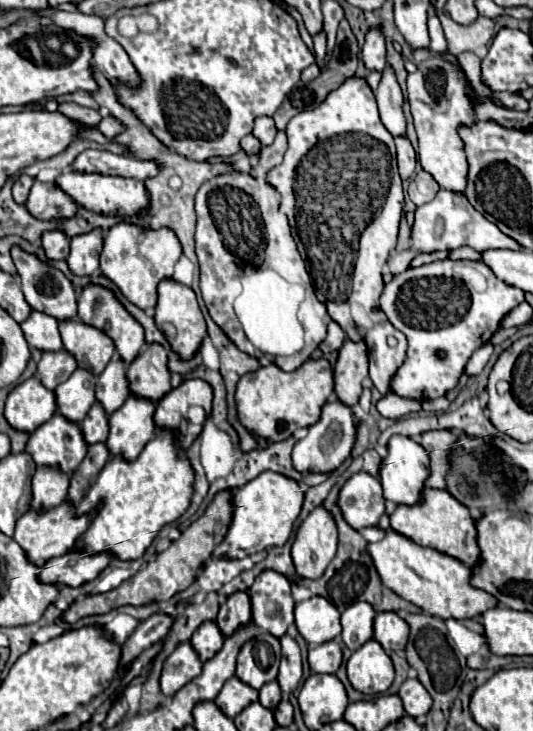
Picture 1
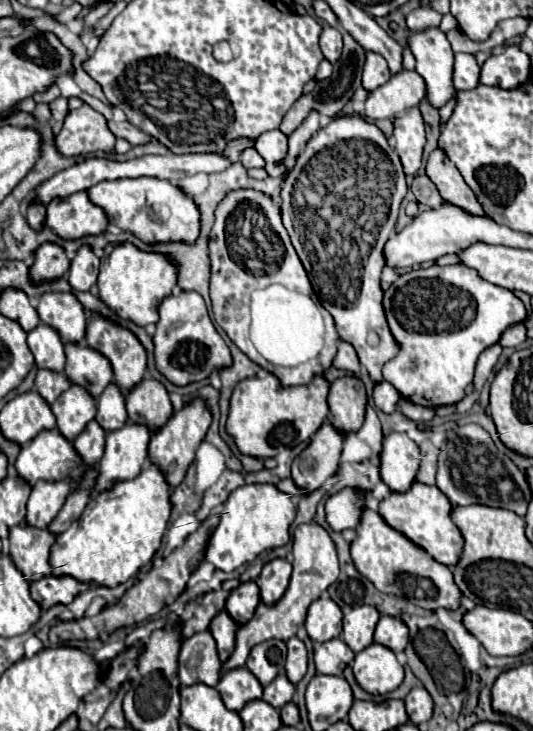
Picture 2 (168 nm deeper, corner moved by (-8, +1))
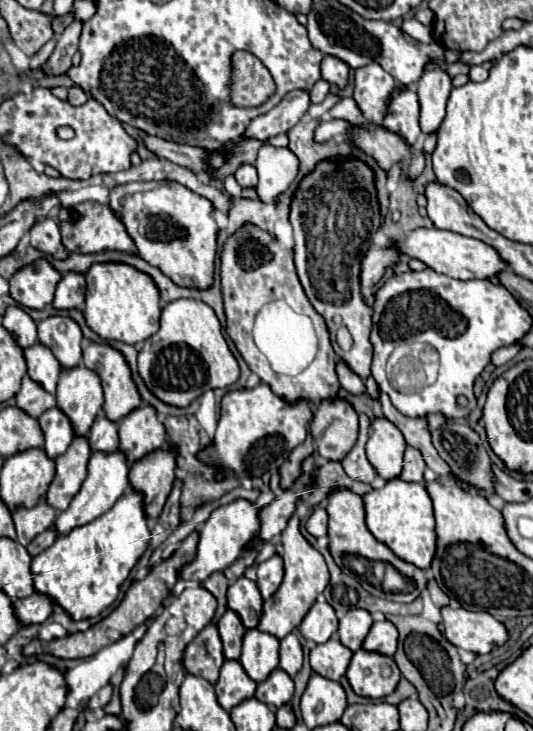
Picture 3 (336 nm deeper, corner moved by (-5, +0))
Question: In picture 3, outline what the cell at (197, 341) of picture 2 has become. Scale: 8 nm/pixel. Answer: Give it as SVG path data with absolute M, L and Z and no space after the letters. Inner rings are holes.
M177 299L163 305L161 327L139 351L139 373L145 385L165 403L187 407L207 389L227 387L239 379L239 365L221 333L213 309L197 299Z

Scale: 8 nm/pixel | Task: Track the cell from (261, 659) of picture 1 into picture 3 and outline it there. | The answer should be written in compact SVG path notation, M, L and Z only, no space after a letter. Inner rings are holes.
M249 629L243 639L239 663L253 681L265 681L279 665L279 639L257 629Z

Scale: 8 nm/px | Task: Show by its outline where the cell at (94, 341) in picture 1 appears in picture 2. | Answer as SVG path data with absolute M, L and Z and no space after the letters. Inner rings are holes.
M66 344L64 374L72 384L86 388L86 392L94 398L98 398L114 378L110 362L100 352L80 344Z

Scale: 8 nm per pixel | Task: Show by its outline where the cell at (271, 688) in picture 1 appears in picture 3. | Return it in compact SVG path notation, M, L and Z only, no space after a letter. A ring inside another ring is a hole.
M275 669L265 681L257 685L255 697L263 701L271 709L279 709L281 705L289 703L293 697L293 679L283 673L283 669Z

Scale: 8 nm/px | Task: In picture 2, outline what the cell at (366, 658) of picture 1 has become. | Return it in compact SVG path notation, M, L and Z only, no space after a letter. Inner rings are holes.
M370 644L368 648L364 648L362 652L356 654L354 658L354 664L352 664L352 670L354 670L354 678L356 682L360 684L362 690L366 690L368 694L390 694L392 690L396 690L402 680L404 680L404 668L402 664L396 660L396 654L382 646L382 644Z

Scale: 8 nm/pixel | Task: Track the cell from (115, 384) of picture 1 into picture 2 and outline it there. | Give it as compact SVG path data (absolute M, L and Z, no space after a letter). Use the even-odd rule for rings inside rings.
M110 384L102 396L98 398L98 412L96 422L104 428L104 432L112 432L122 428L128 422L126 416L126 402L122 392L118 392L116 384Z

